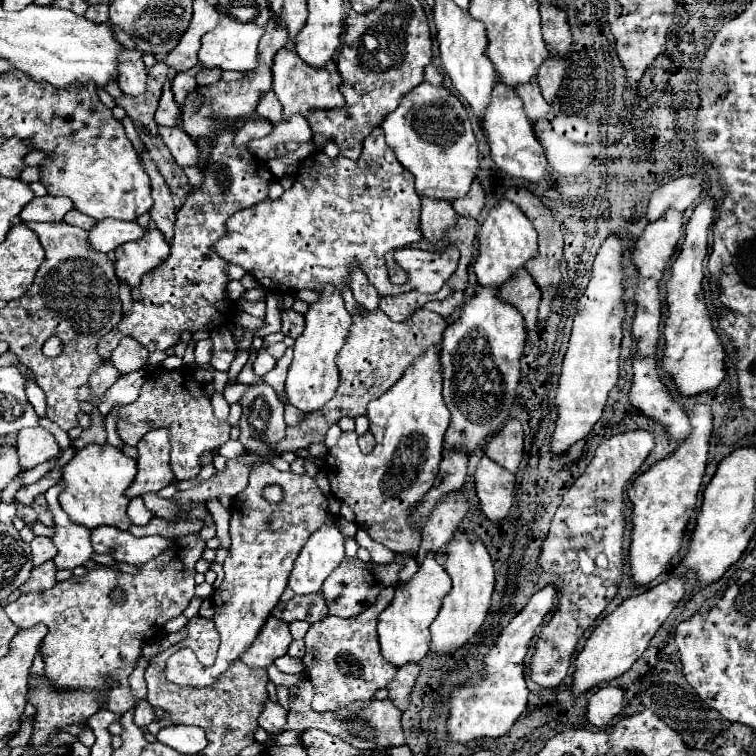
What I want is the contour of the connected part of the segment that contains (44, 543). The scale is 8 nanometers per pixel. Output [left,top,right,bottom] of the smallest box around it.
[31,537,57,565]

